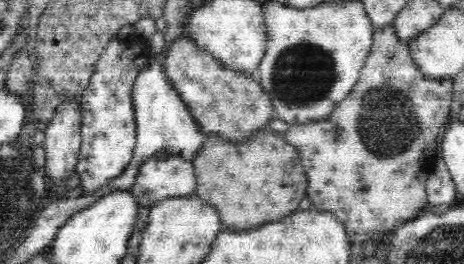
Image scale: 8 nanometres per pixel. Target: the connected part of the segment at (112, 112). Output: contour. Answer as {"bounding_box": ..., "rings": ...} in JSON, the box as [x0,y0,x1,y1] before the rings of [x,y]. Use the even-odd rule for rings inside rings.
{"bounding_box":[75,34,156,195],"rings":[[[132,34],[120,40],[114,35],[97,61],[88,87],[79,100],[79,113],[82,114],[80,133],[81,152],[75,167],[80,184],[76,193],[91,195],[108,185],[110,179],[118,177],[134,157],[137,125],[135,122],[132,90],[139,73],[156,56],[150,52],[148,37]]]}

